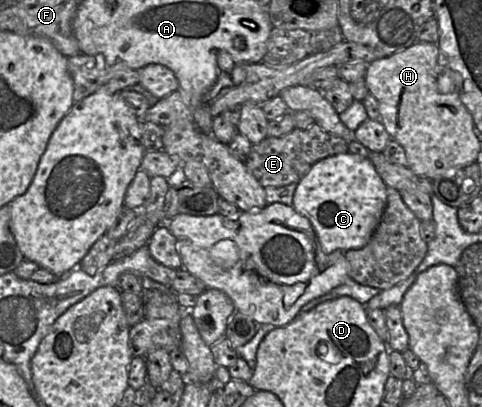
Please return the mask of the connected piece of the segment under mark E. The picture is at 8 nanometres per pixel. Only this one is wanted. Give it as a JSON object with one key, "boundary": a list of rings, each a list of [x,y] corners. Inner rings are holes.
{"boundary":[[[314,123],[307,129],[294,128],[284,136],[266,137],[260,143],[252,145],[245,166],[263,187],[281,187],[298,183],[316,162],[347,152],[348,143],[343,138]]]}

